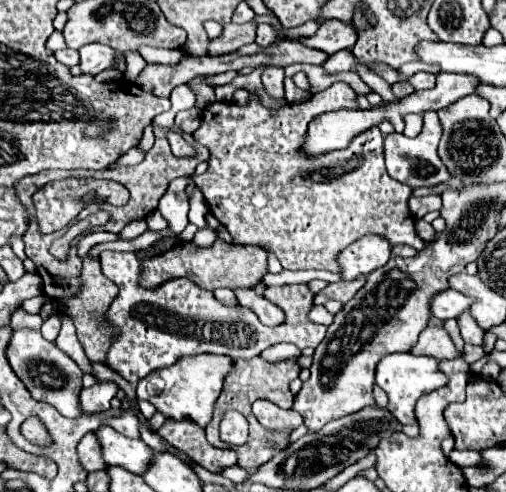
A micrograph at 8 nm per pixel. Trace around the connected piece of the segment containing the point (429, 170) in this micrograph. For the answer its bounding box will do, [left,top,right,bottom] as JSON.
[385,112,451,188]

